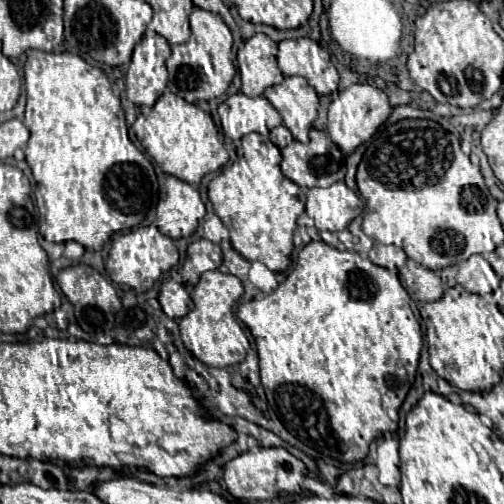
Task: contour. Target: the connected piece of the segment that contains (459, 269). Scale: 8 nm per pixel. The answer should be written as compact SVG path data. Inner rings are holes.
M472 255L458 265L450 265L440 271L440 277L446 285L462 285L470 293L478 293L482 297L494 295L500 289L500 277L494 273L490 263L482 255Z

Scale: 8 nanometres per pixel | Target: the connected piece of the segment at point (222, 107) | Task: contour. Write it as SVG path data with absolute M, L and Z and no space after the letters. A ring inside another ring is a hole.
M244 93L230 95L226 101L222 101L218 105L218 115L226 137L232 141L238 141L252 131L268 135L270 129L283 122L280 113L266 97L252 99Z

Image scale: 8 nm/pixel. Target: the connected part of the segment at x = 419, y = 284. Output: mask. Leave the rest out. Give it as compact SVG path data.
M408 259L399 271L399 278L410 297L416 302L438 301L444 293L438 273Z

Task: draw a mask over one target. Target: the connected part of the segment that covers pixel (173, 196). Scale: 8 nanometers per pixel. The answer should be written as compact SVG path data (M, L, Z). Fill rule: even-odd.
M168 177L166 181L166 195L162 201L158 201L158 207L156 207L156 227L168 235L170 239L180 239L180 237L190 237L196 227L198 227L198 221L206 215L206 207L200 199L200 193L186 181L180 181L176 177Z

